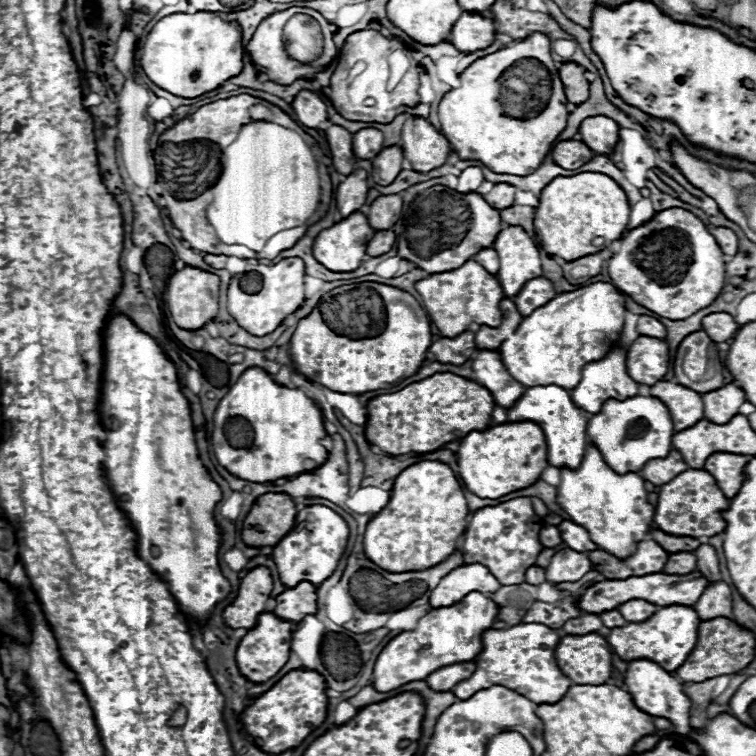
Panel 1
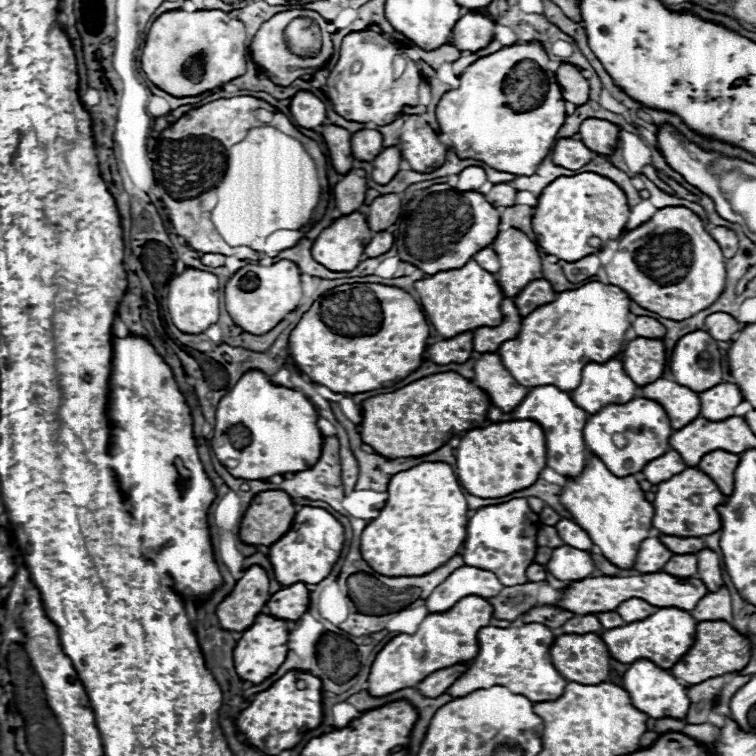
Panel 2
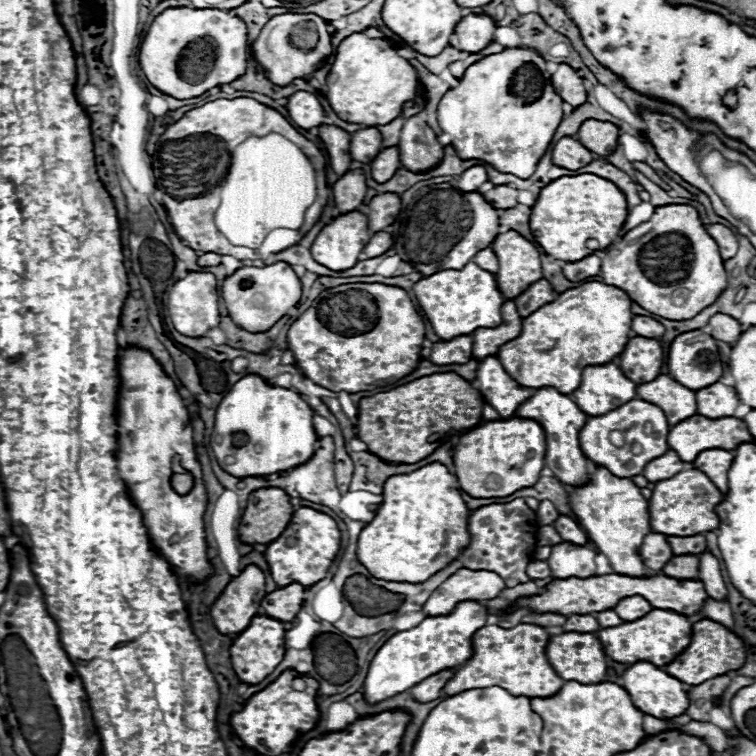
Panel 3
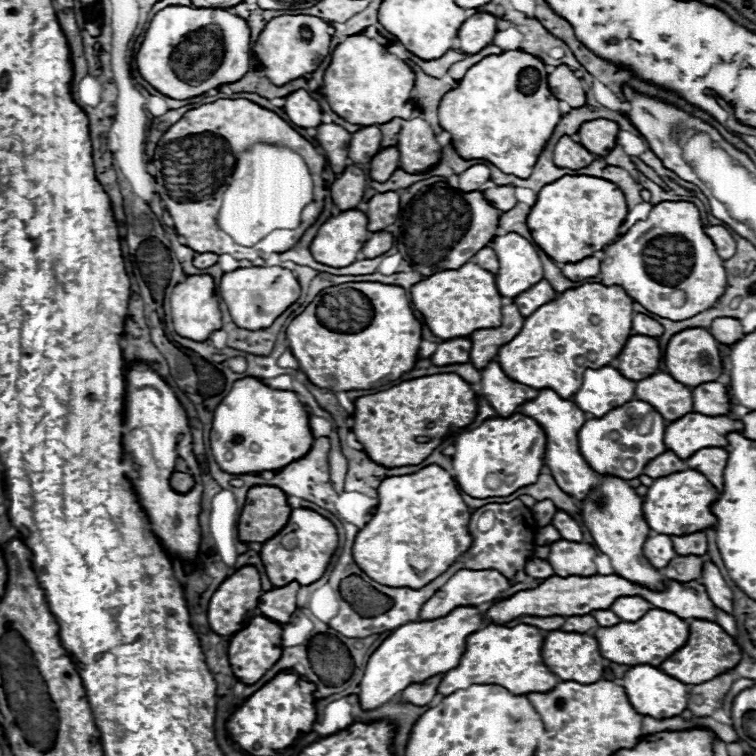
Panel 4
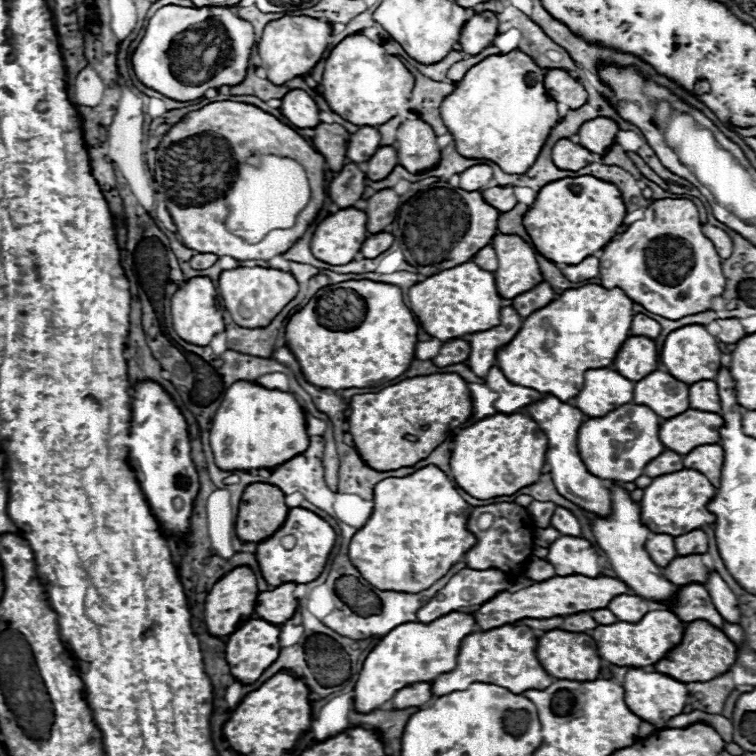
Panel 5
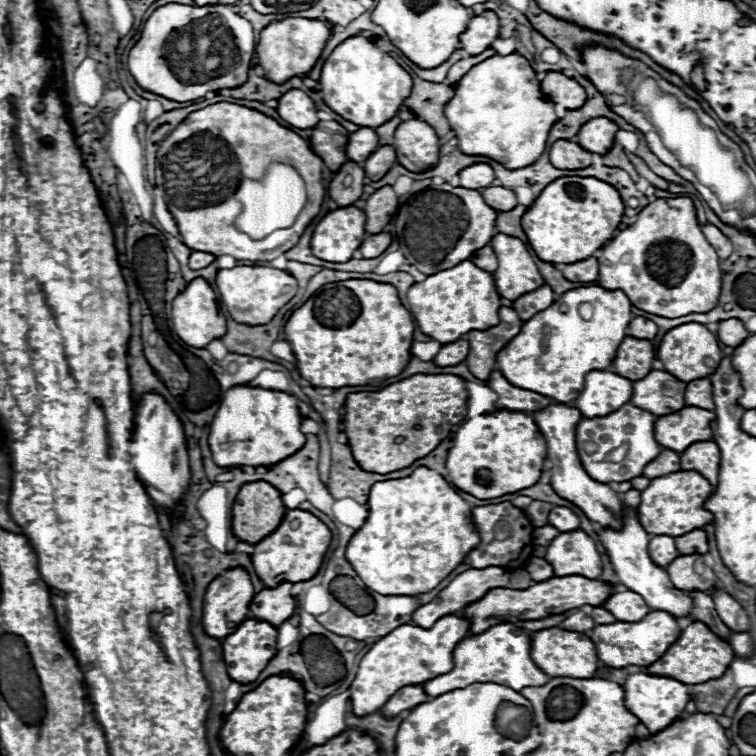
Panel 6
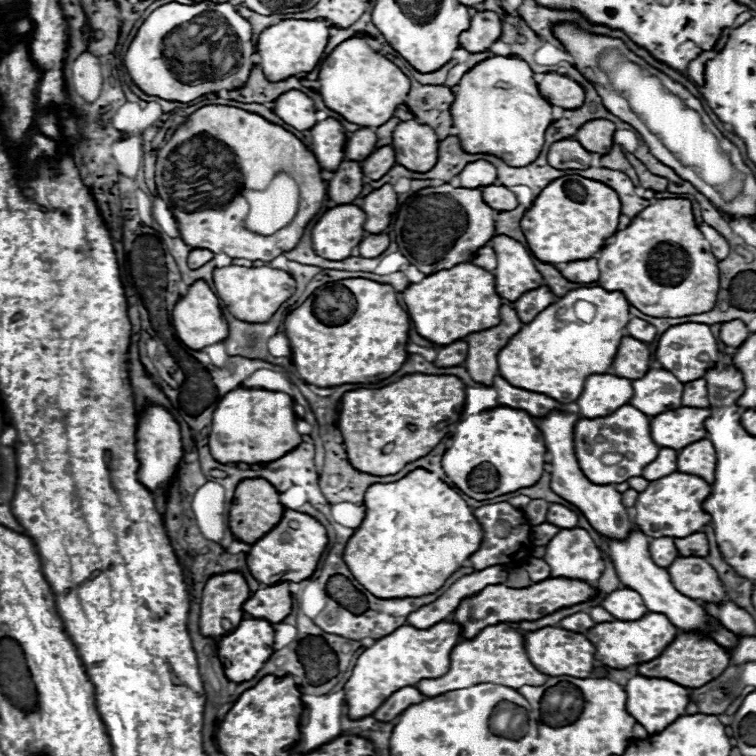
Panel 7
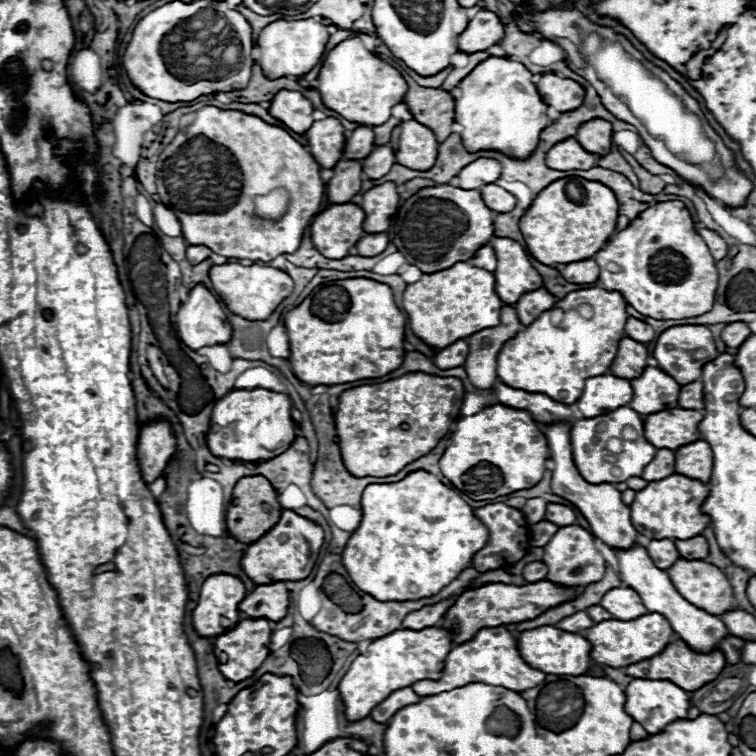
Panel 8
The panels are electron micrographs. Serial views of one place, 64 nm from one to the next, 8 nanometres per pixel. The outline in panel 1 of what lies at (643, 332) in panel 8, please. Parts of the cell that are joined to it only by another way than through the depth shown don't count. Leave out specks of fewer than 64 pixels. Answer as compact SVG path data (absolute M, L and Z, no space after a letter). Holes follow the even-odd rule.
M640 316L638 326L636 326L640 336L650 336L650 338L666 338L666 328L662 322L658 322L652 316Z

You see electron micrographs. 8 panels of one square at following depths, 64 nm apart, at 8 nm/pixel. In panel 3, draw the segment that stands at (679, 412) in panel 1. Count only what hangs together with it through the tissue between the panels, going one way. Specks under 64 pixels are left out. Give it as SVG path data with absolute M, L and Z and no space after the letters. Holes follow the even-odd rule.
M660 374L652 382L638 384L636 396L660 406L670 426L676 426L696 414L696 394L666 374Z

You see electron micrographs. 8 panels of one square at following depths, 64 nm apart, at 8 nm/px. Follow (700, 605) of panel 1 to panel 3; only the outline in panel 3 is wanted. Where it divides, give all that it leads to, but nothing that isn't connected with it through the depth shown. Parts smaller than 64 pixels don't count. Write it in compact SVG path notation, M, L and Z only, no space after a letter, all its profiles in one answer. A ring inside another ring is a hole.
M708 598L708 602L704 602L704 606L700 610L700 618L708 618L708 620L714 620L714 622L720 622L730 630L734 626L734 618L732 618L732 610L730 610L730 602L728 600Z

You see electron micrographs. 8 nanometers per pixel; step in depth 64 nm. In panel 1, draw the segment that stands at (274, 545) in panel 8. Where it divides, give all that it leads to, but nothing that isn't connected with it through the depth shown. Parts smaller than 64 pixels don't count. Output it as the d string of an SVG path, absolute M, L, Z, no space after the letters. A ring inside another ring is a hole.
M316 504L300 510L296 516L294 528L274 546L274 552L272 552L272 560L278 566L282 584L296 586L296 582L304 582L304 580L312 584L322 584L326 578L330 578L346 550L348 534L350 534L350 528L346 520L334 510L330 510L328 506Z

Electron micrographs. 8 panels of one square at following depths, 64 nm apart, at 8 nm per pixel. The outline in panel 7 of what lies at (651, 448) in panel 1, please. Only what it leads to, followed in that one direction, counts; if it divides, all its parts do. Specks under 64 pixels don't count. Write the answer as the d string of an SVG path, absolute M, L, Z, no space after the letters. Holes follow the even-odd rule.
M628 404L628 406L620 406L620 410L616 410L616 414L608 414L608 418L578 420L574 426L574 450L576 450L578 464L590 482L618 484L632 476L642 476L644 466L648 466L648 462L652 462L652 458L656 458L656 454L660 452L660 446L650 436L650 418ZM614 450L618 450L624 456L622 462L618 462L614 466L602 464L600 462L602 454L614 452Z

